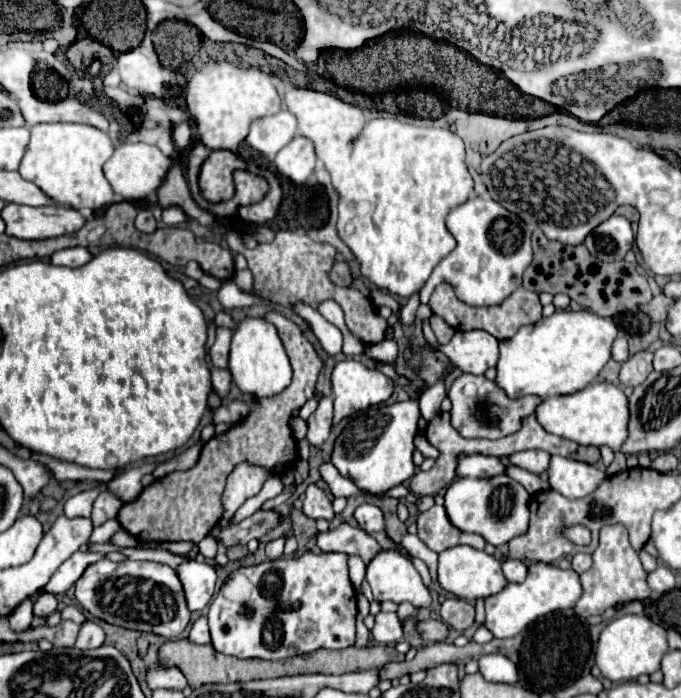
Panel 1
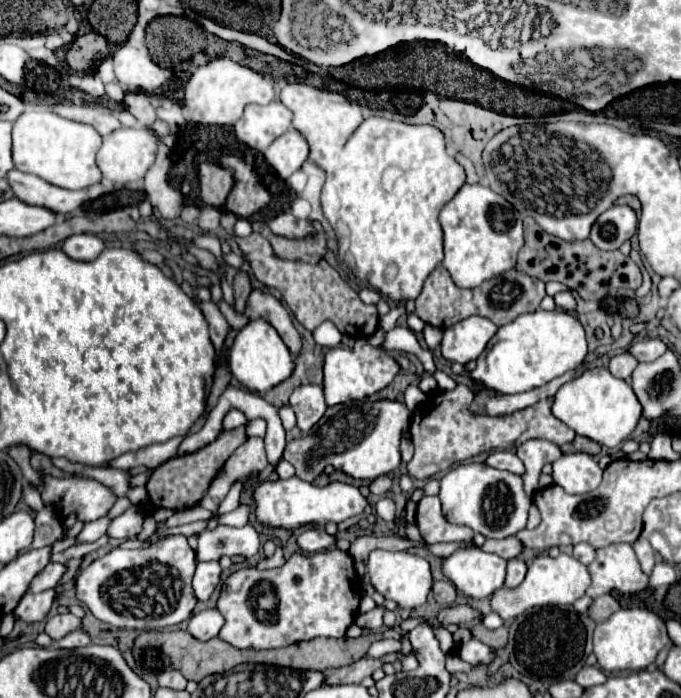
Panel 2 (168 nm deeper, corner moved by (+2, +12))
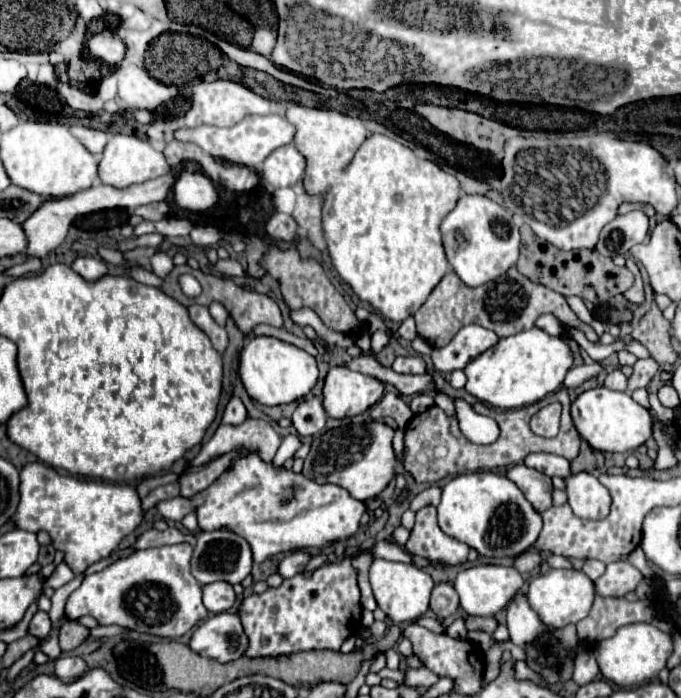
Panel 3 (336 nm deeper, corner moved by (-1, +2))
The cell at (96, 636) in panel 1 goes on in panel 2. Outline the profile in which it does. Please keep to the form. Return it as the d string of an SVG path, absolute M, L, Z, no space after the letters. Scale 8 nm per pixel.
M78 628L76 632L70 632L68 636L64 636L58 646L60 648L78 648L78 646L88 646L90 644L90 634L84 628Z

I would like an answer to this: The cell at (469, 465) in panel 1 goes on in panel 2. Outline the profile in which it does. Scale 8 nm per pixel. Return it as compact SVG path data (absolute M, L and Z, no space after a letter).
M498 450L498 452L488 454L486 464L492 466L492 468L498 468L498 470L508 470L508 472L520 474L520 476L524 474L522 460L514 452L508 452L508 450Z

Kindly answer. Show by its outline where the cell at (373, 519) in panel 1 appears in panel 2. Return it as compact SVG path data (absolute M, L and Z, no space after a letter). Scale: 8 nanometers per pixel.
M292 476L288 480L262 482L254 488L256 518L266 526L278 526L278 528L298 528L302 524L324 526L326 522L340 524L346 518L360 516L366 506L368 506L368 502L360 494L360 490L356 486L342 484L342 482L330 482L328 486L320 488L320 486L308 484L308 482Z

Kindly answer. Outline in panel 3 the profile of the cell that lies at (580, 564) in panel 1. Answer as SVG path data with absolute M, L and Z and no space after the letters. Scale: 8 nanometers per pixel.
M587 560L585 564L583 564L583 572L591 578L591 580L597 580L599 576L603 576L603 572L605 572L605 564L603 562L599 562L599 560Z

